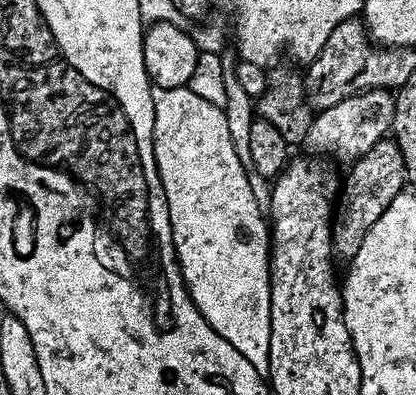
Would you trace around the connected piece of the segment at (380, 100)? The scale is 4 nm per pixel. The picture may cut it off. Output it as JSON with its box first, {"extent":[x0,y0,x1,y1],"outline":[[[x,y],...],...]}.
{"extent":[302,88,395,162],"outline":[[[371,88],[368,92],[359,92],[355,96],[345,98],[337,102],[337,106],[329,106],[322,109],[312,119],[309,126],[309,134],[303,139],[302,147],[308,148],[308,153],[319,154],[315,152],[328,152],[331,156],[336,156],[339,160],[354,162],[364,156],[378,140],[384,139],[391,132],[391,123],[395,117],[395,98],[386,88]]]}

